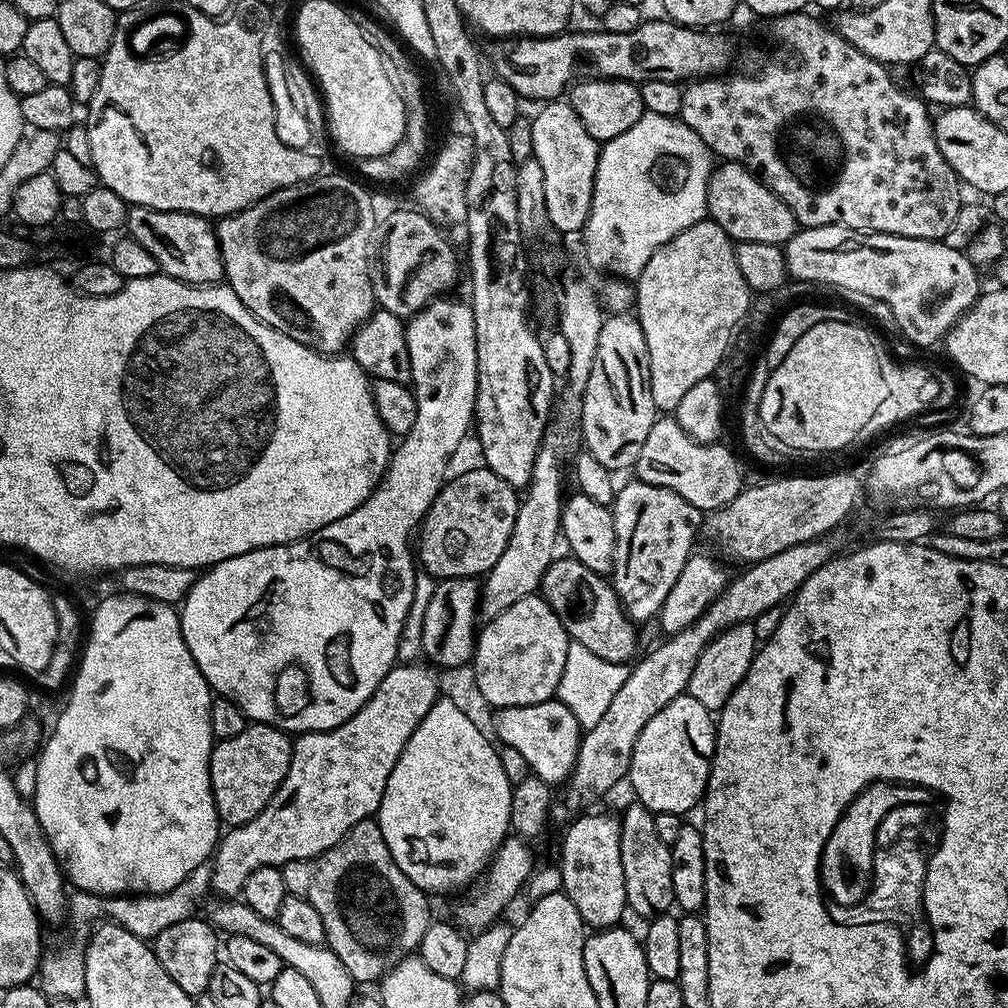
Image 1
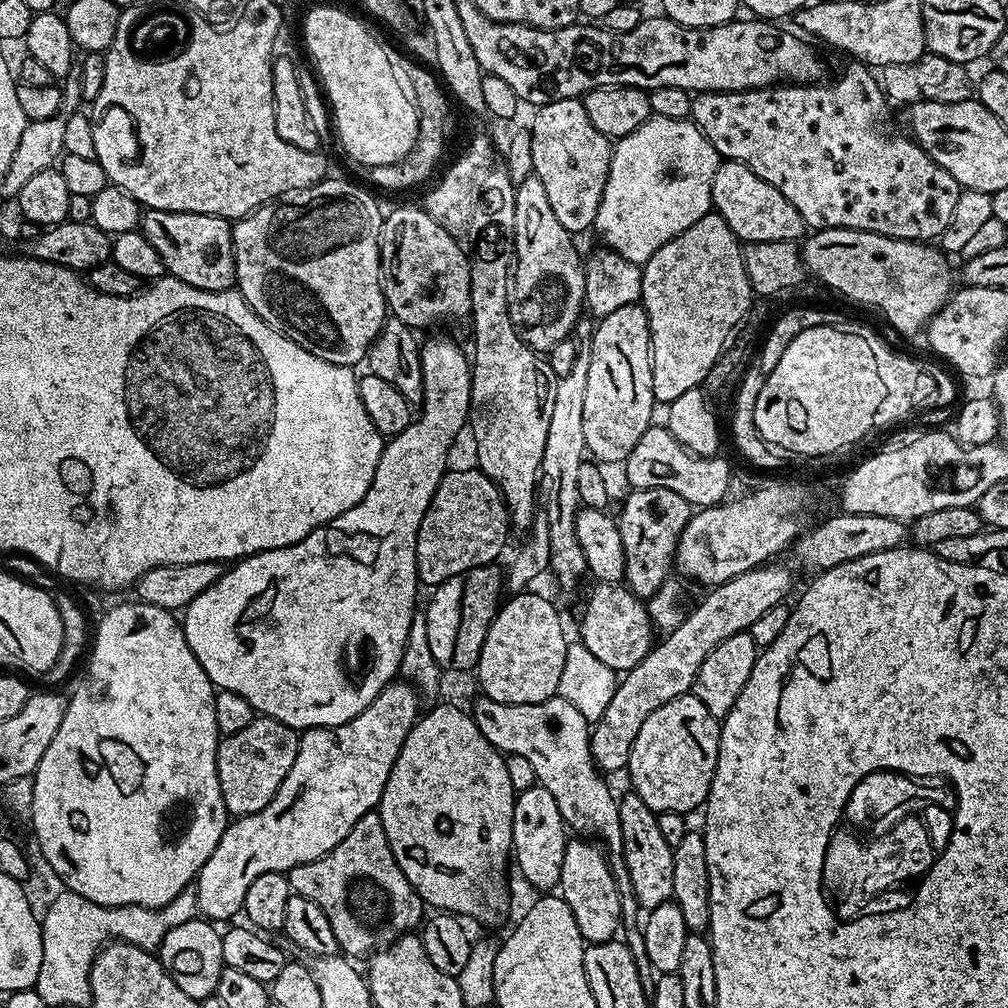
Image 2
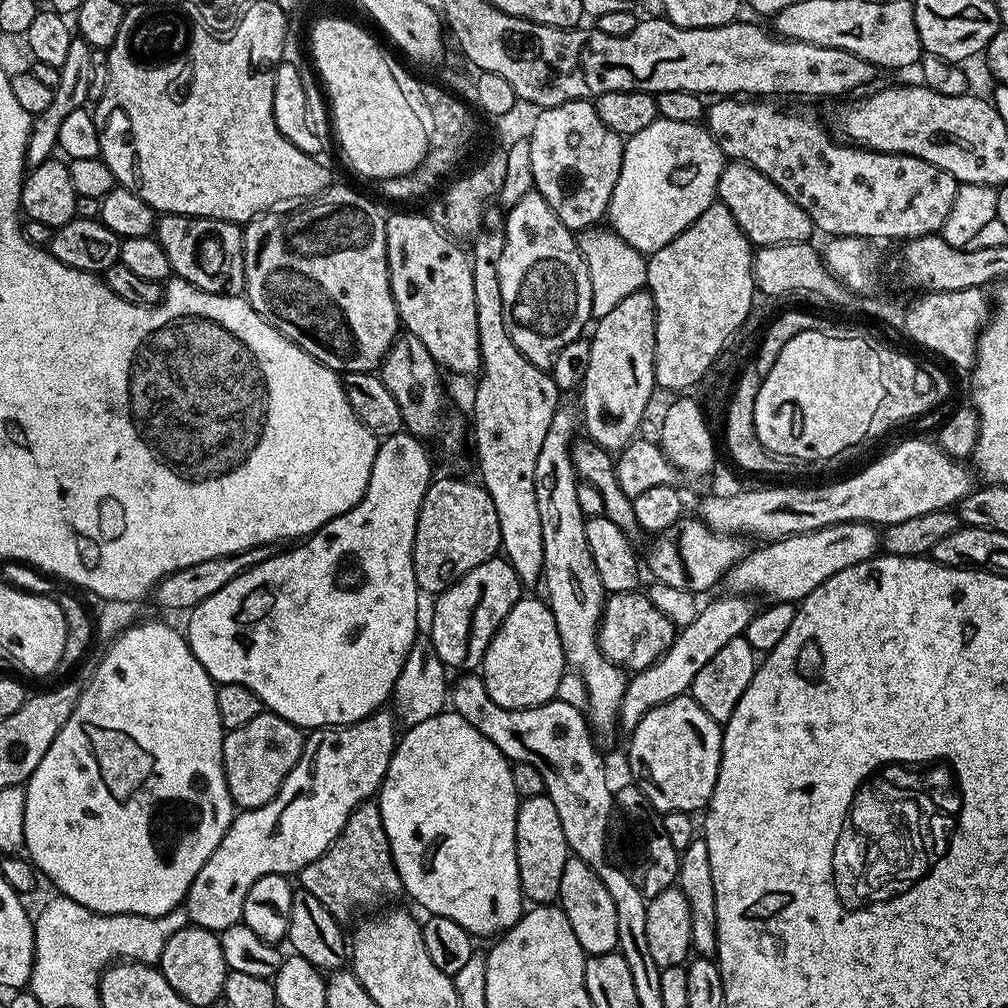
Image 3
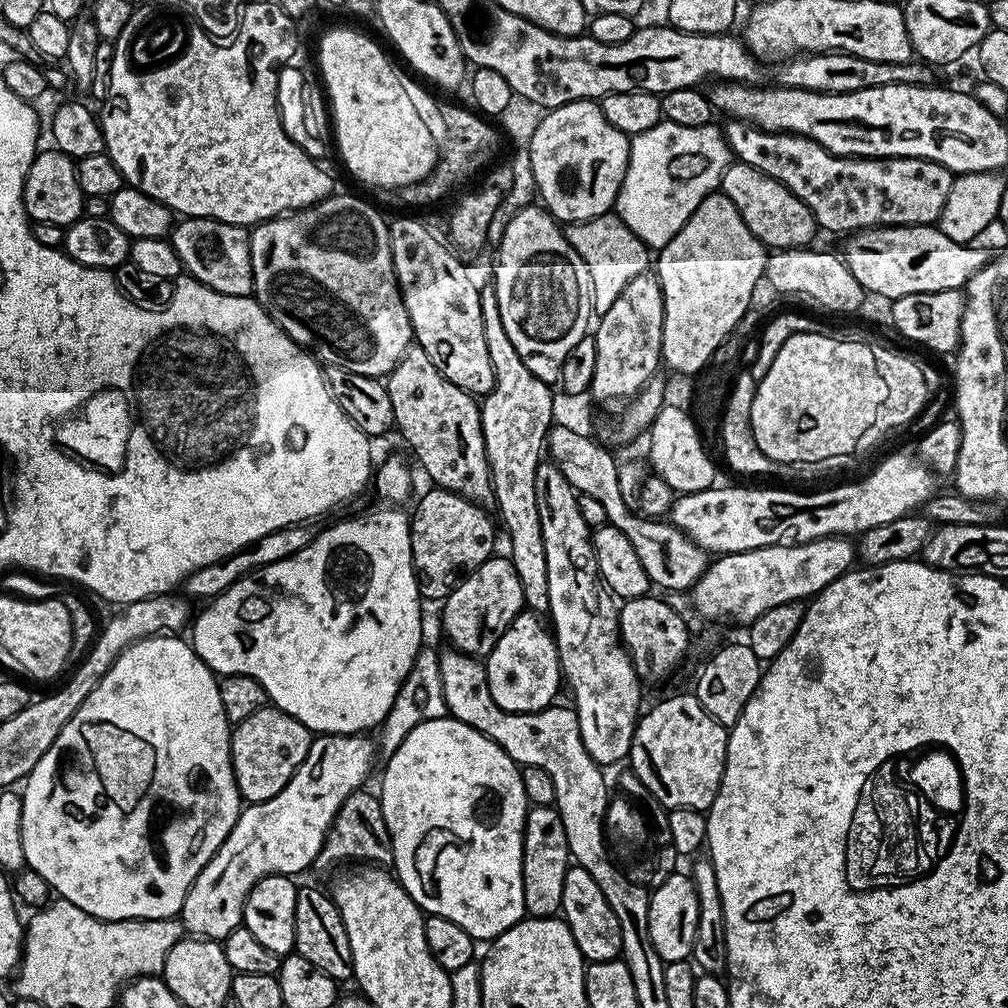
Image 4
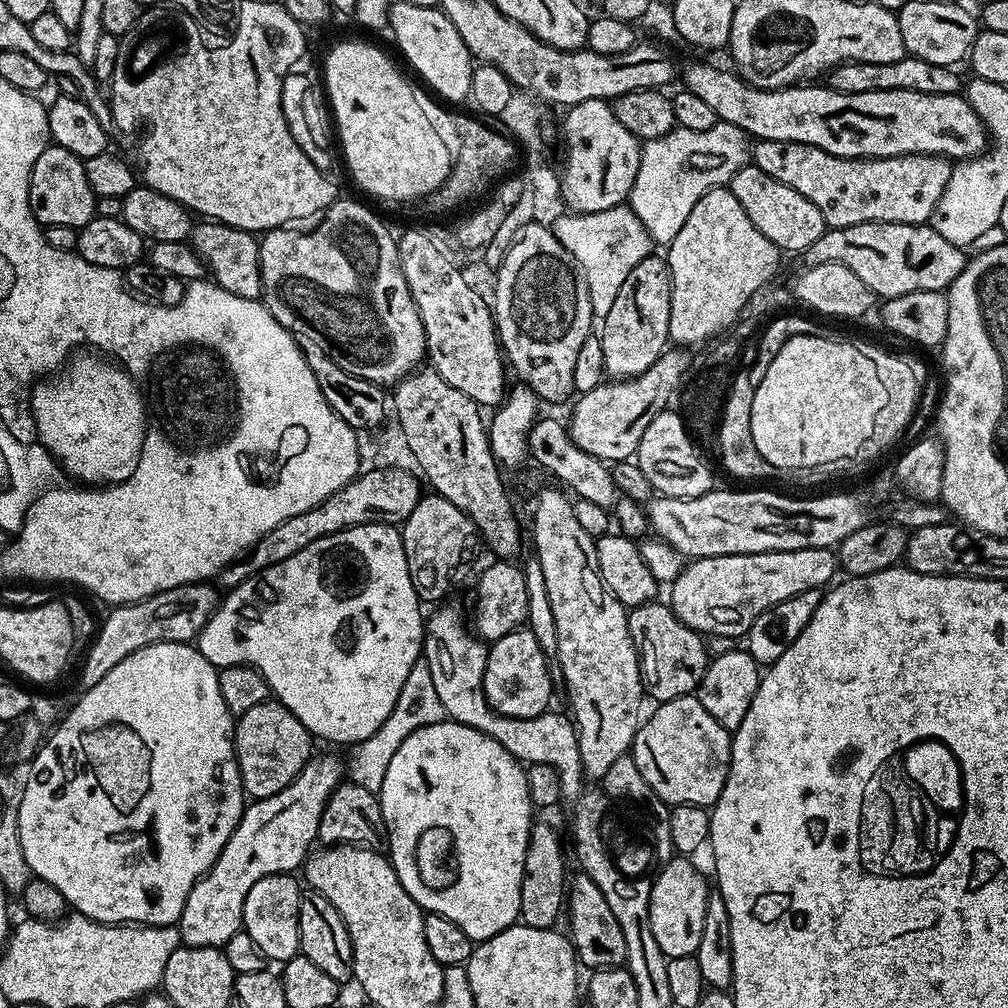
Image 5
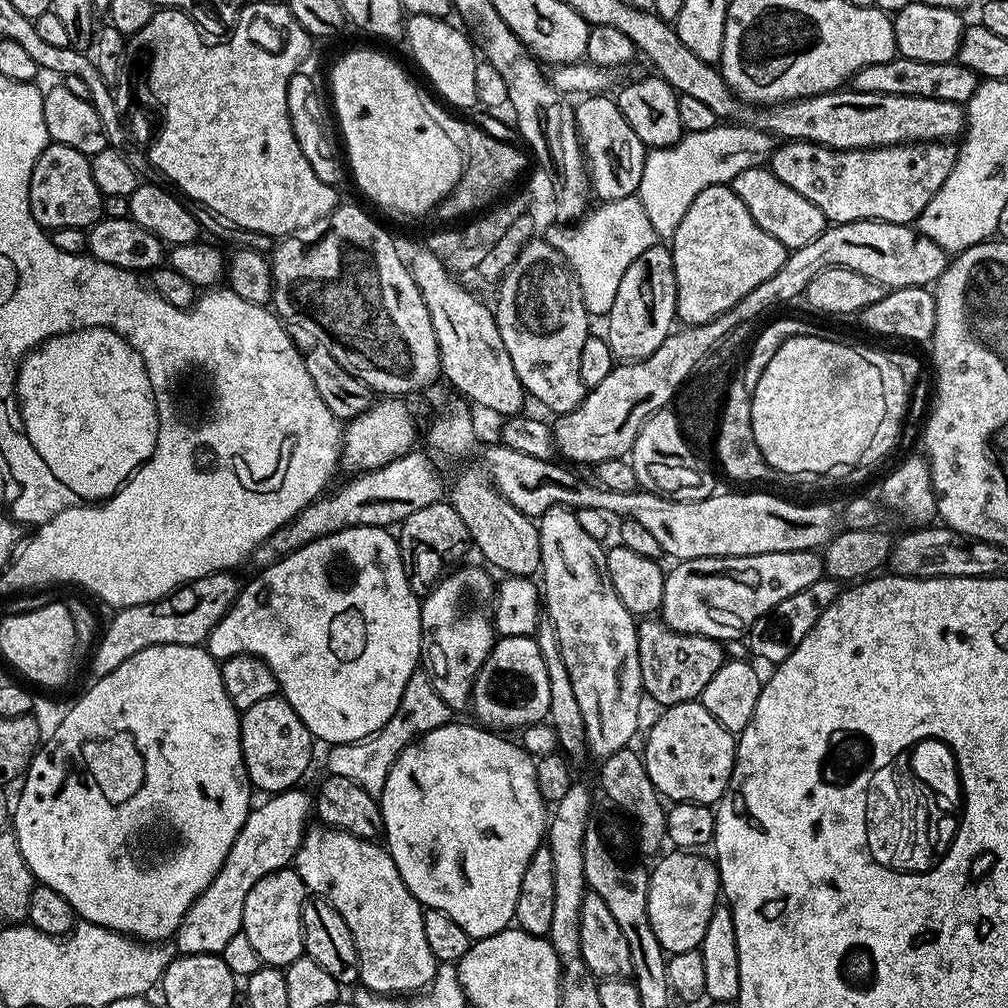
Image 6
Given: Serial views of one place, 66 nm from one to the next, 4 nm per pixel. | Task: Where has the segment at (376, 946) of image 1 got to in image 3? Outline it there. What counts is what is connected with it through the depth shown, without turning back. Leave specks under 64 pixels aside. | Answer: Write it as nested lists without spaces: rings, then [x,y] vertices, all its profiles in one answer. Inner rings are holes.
[[[365,802],[350,814],[340,837],[322,855],[301,868],[298,873],[299,887],[314,894],[334,914],[334,918],[347,922],[355,912],[368,914],[380,899],[392,900],[401,895],[402,885],[392,860],[390,842],[382,826],[379,803]]]

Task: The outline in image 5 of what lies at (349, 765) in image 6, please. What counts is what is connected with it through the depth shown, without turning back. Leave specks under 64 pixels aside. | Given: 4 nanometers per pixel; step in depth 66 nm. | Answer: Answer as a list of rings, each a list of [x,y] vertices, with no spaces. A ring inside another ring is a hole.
[[[423,658],[417,660],[416,665],[410,670],[406,682],[402,685],[402,694],[398,694],[398,702],[394,702],[394,710],[390,710],[390,718],[370,734],[370,738],[361,740],[359,744],[351,745],[352,752],[346,756],[346,776],[349,781],[364,787],[374,793],[379,793],[382,778],[386,778],[386,766],[394,759],[394,750],[414,734],[422,726],[430,726],[445,720],[444,707],[438,699],[434,681],[430,675],[430,666]]]

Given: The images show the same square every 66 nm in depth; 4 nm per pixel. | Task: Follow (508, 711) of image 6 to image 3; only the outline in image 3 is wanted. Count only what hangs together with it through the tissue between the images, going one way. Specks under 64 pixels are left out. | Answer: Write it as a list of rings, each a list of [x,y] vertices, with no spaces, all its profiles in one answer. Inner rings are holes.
[[[521,598],[514,606],[514,610],[510,610],[510,614],[506,614],[502,626],[494,634],[484,655],[482,679],[488,691],[488,697],[494,702],[498,702],[498,706],[503,708],[536,708],[548,700],[557,699],[556,691],[559,680],[565,671],[566,661],[562,650],[562,638],[558,638],[558,626],[554,622],[552,609],[543,599]]]

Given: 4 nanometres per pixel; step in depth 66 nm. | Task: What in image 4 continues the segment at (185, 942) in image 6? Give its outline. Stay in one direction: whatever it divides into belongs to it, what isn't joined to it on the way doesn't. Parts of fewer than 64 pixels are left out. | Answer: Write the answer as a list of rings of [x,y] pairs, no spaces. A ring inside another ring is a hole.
[[[320,734],[315,737],[310,746],[310,750],[306,754],[306,758],[302,762],[302,766],[298,766],[298,770],[290,778],[290,782],[286,782],[286,786],[278,794],[274,794],[274,798],[270,798],[261,804],[248,804],[241,811],[240,817],[234,822],[234,826],[230,830],[230,834],[222,842],[222,846],[218,846],[218,850],[210,858],[210,862],[206,862],[206,866],[198,874],[198,878],[194,878],[194,882],[190,886],[190,890],[186,894],[186,902],[182,902],[182,910],[179,919],[184,924],[184,931],[189,937],[199,938],[202,940],[218,940],[223,942],[234,929],[241,927],[244,923],[244,907],[246,906],[246,898],[250,894],[250,890],[254,890],[254,886],[262,878],[267,876],[290,876],[299,877],[299,872],[304,872],[309,867],[315,865],[318,854],[324,845],[324,839],[328,836],[330,826],[334,822],[334,818],[338,814],[338,810],[342,806],[342,802],[346,802],[346,798],[350,798],[350,794],[361,791],[365,787],[364,784],[368,780],[368,775],[372,772],[372,763],[378,760],[378,744],[375,739],[371,740],[371,735],[357,734],[354,736],[329,736]]]

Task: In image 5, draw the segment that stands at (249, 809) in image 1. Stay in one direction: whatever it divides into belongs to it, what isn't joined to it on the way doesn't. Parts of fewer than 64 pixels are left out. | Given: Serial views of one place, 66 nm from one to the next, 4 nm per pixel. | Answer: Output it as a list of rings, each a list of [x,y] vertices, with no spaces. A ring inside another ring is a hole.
[[[275,698],[263,700],[239,716],[234,724],[234,739],[242,786],[252,800],[265,800],[293,784],[314,755],[312,733]]]

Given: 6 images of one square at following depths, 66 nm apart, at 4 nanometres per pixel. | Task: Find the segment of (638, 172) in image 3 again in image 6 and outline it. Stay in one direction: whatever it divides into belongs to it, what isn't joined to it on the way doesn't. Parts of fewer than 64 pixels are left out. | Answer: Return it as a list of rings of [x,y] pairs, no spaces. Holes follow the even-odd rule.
[[[720,122],[715,128],[702,130],[701,132],[685,132],[680,141],[671,144],[669,148],[653,148],[644,157],[642,166],[642,182],[640,183],[639,197],[642,206],[646,206],[646,214],[654,225],[657,237],[670,238],[678,230],[678,222],[690,210],[690,202],[706,190],[706,186],[715,184],[731,185],[742,170],[750,170],[767,165],[772,158],[774,138],[769,132],[763,132],[751,126],[745,126],[739,122]]]

